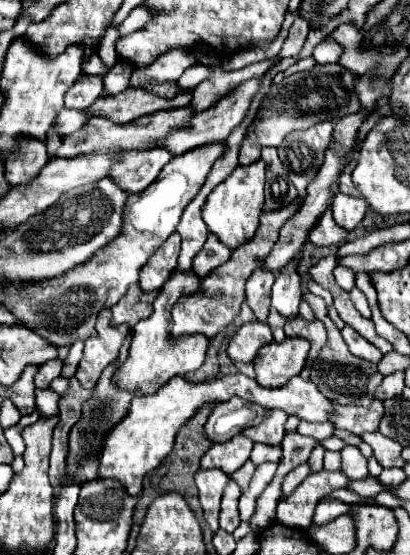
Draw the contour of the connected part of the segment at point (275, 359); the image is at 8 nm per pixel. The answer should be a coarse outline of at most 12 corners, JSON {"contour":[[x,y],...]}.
{"contour":[[301,337],[263,345],[253,361],[257,383],[285,385],[309,353]]}

